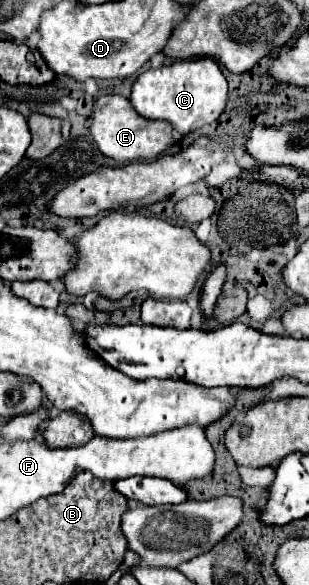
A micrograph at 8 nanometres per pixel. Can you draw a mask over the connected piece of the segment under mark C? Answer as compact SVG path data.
M189 59L163 65L159 69L149 69L141 73L129 97L131 105L145 119L163 119L173 125L179 133L191 133L203 125L213 123L225 109L227 101L227 81L215 59Z

